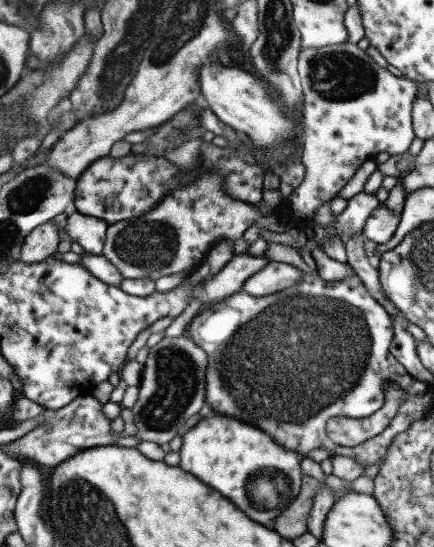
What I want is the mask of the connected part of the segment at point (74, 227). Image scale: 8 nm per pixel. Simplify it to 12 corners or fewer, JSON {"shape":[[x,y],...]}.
{"shape":[[71,209],[62,229],[87,254],[99,255],[107,226]]}

